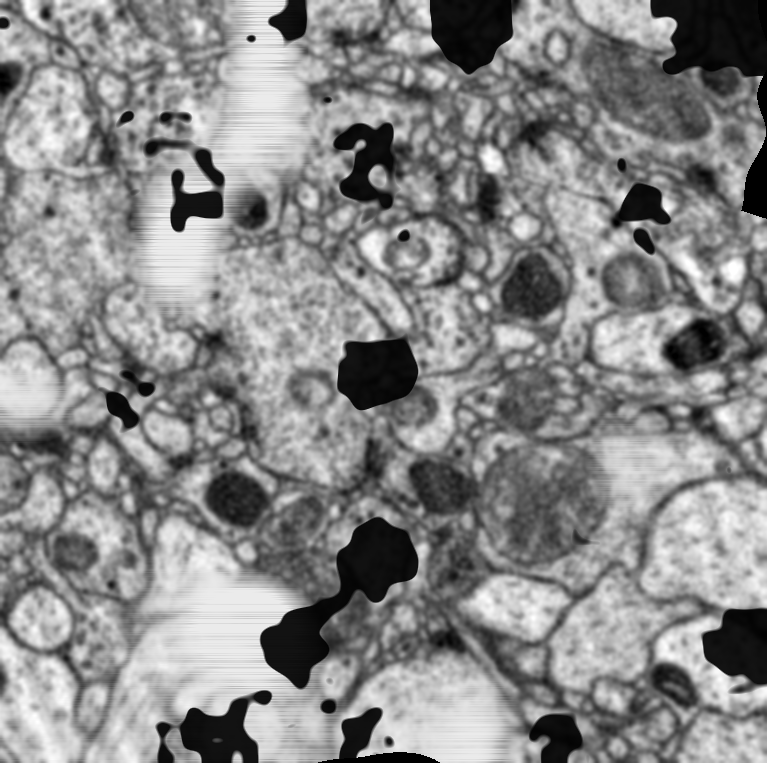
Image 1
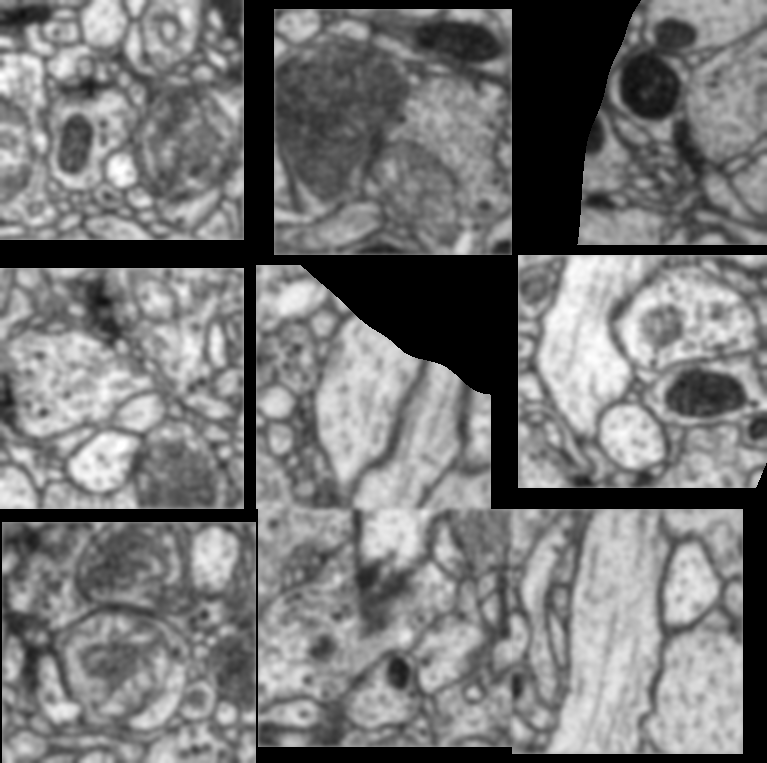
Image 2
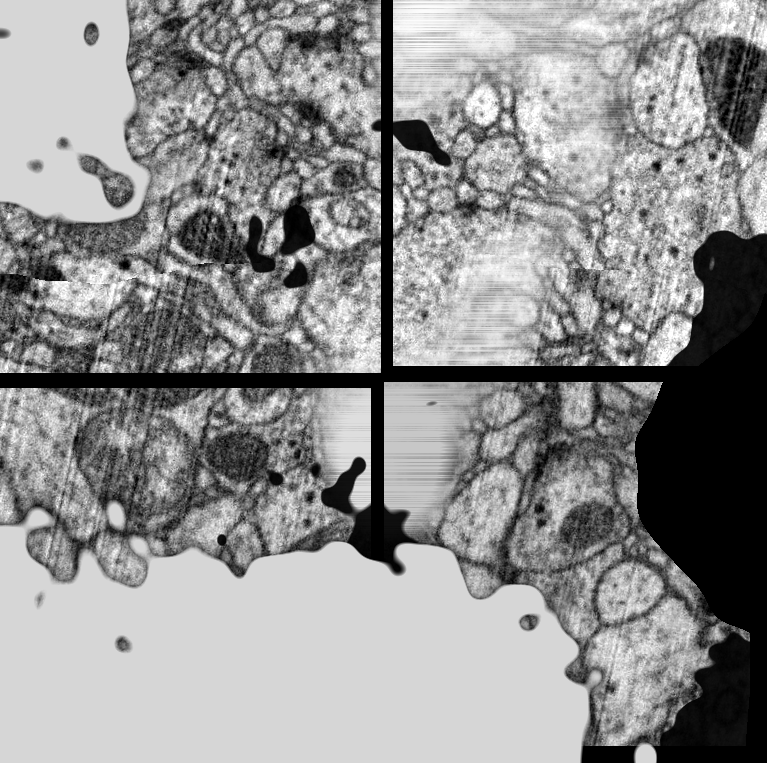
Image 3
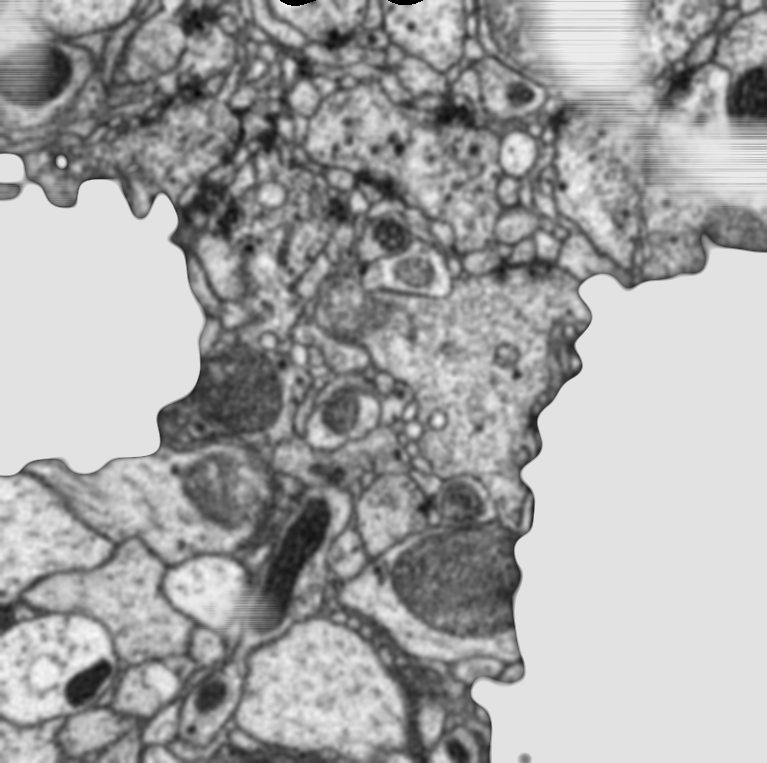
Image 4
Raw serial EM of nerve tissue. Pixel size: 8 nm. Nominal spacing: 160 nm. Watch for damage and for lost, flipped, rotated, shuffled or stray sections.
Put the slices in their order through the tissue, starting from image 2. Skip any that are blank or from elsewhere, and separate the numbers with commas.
2, 4, 3, 1

